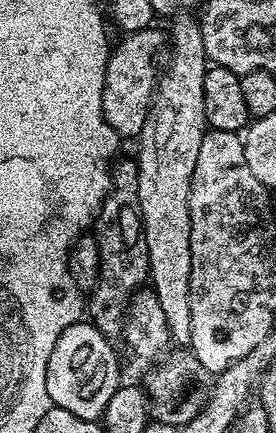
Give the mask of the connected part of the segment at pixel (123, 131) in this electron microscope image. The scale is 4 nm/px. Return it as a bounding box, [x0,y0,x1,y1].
[101,26,165,138]

